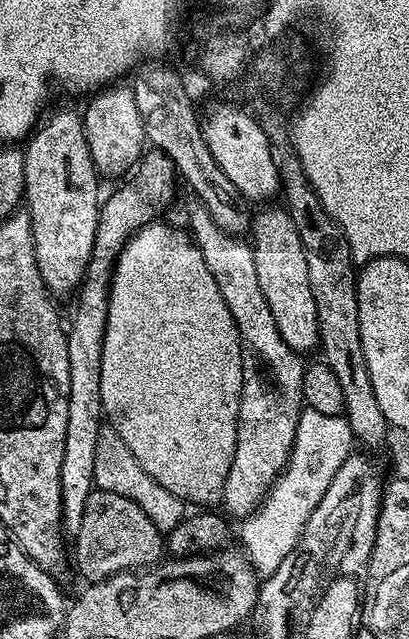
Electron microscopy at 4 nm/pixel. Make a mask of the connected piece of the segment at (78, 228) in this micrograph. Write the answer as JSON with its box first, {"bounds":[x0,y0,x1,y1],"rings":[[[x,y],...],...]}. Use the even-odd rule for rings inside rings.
{"bounds":[23,110,100,295],"rings":[[[55,110],[44,117],[36,125],[33,133],[26,139],[23,150],[23,167],[25,168],[25,209],[31,215],[33,224],[33,240],[37,268],[41,272],[41,280],[45,280],[52,295],[67,294],[80,289],[83,275],[93,252],[95,233],[99,230],[99,194],[100,175],[93,164],[93,156],[89,152],[87,137],[83,131],[83,120],[78,113],[71,110]]]}

